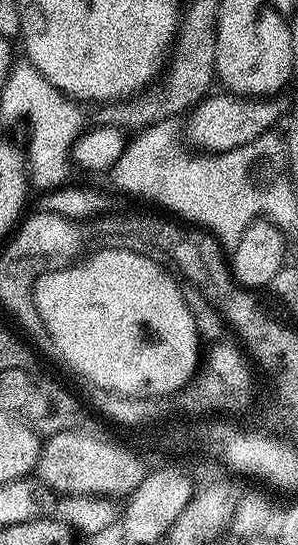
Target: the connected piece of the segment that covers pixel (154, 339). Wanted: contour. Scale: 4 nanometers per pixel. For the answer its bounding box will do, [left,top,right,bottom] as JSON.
[32,247,200,397]

